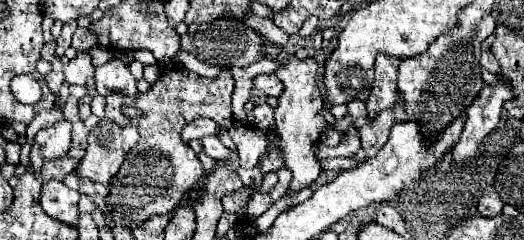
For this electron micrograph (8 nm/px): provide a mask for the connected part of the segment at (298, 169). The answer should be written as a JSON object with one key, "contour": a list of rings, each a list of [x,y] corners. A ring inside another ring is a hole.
{"contour":[[[261,36],[261,50],[265,50],[263,56],[267,60],[273,60],[279,64],[277,72],[273,72],[273,74],[283,82],[283,92],[281,92],[279,104],[275,108],[275,126],[271,130],[275,130],[279,134],[279,140],[275,144],[285,154],[285,166],[293,172],[293,180],[291,180],[289,188],[301,190],[305,186],[311,186],[321,172],[321,164],[315,156],[313,146],[321,138],[321,132],[329,126],[327,120],[323,116],[319,116],[319,112],[323,108],[321,84],[319,84],[319,76],[317,76],[319,66],[315,62],[315,58],[299,60],[293,52],[287,52],[287,48],[273,44],[265,36]]]}

